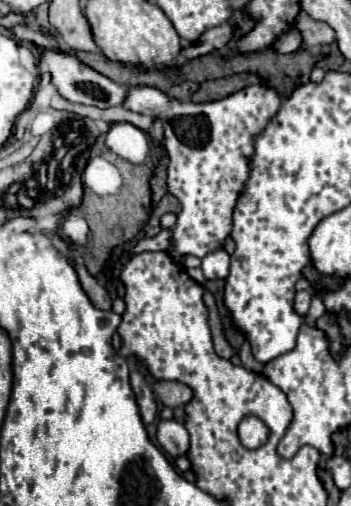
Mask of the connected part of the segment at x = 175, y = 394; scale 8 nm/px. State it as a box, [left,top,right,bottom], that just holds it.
[154,380,192,408]

